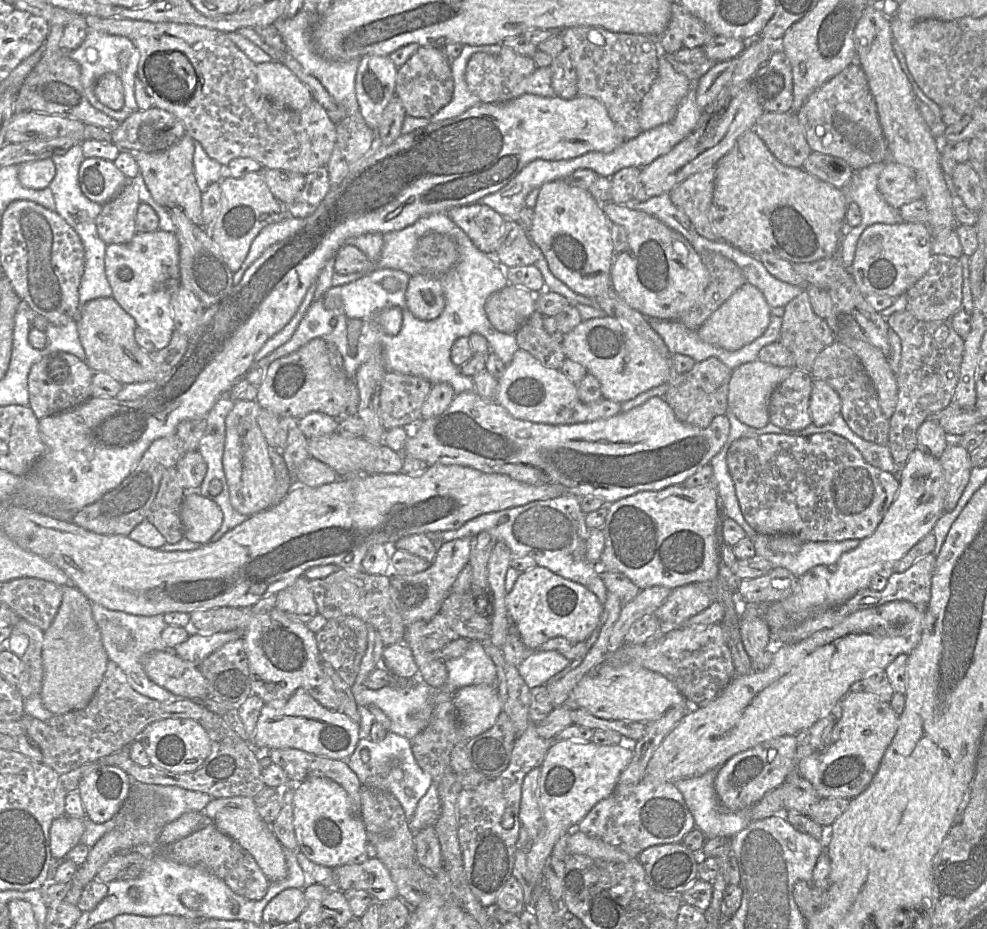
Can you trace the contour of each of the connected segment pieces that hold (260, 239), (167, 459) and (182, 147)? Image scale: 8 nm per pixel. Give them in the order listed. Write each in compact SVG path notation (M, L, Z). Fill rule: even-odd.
M288 216L284 220L267 225L254 239L242 266L233 274L233 284L238 284L249 266L270 246L286 239L305 226L305 218Z
M176 433L155 440L118 487L96 502L75 512L71 522L99 535L128 536L136 526L146 520L164 472L169 468L175 468L184 453L182 443Z
M185 134L176 144L157 153L136 152L134 158L151 196L160 206L180 207L191 222L203 226L202 201L194 174L194 139Z

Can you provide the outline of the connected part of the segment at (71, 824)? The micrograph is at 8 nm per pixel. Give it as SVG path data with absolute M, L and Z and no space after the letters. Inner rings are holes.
M67 815L54 820L50 828L50 849L54 859L64 859L68 852L80 843L84 832L82 819Z

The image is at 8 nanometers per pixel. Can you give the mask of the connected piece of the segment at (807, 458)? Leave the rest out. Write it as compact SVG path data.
M831 432L807 436L768 433L740 437L730 445L726 460L747 523L759 534L790 534L803 542L861 541L870 536L883 519L899 488L897 474L868 464L848 440Z

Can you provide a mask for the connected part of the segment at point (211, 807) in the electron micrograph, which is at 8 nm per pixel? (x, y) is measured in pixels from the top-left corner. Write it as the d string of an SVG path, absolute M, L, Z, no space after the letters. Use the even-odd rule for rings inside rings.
M252 798L211 799L201 813L216 829L232 838L249 852L270 882L280 881L287 876L288 870L283 846L273 833L271 826L260 817L258 806Z

